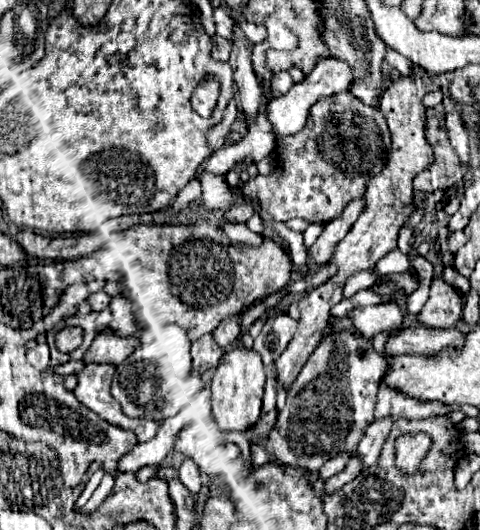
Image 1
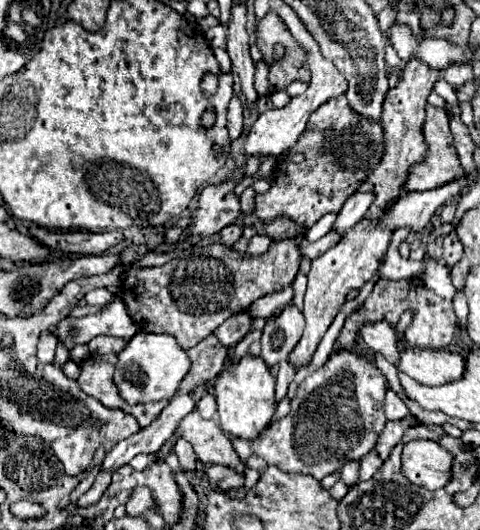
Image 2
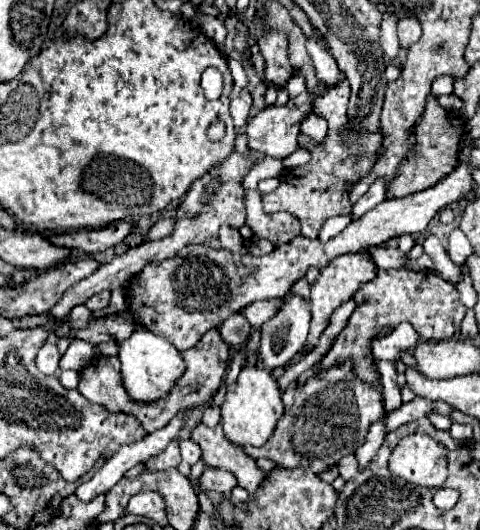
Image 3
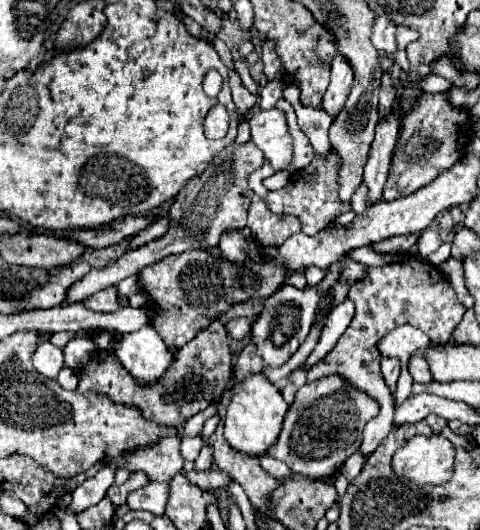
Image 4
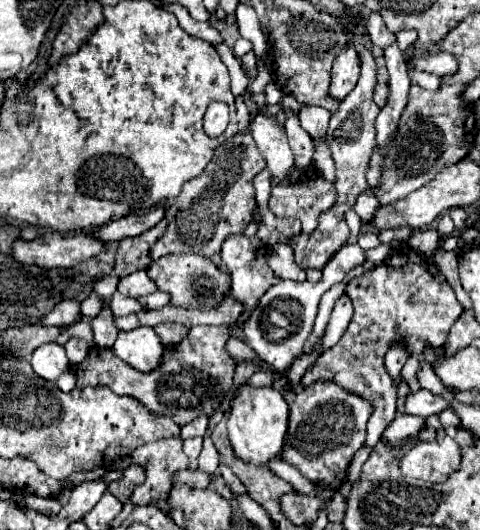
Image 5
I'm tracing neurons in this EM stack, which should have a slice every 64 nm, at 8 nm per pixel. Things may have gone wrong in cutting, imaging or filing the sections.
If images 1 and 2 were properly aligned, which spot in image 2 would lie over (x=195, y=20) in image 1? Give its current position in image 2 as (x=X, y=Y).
(x=197, y=37)

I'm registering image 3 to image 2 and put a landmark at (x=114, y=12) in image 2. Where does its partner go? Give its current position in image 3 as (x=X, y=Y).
(x=116, y=17)

